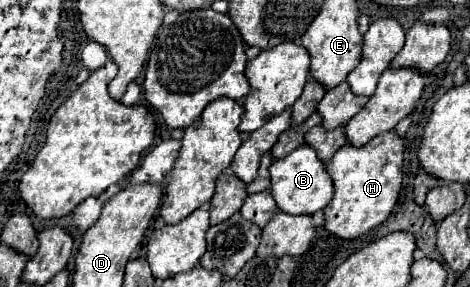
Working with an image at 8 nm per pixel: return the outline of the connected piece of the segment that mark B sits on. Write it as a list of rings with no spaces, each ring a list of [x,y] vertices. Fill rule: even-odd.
[[[307,146],[297,148],[283,160],[275,160],[269,166],[269,174],[271,174],[271,196],[277,208],[285,214],[293,216],[315,214],[331,202],[331,180],[327,180],[325,164]]]

